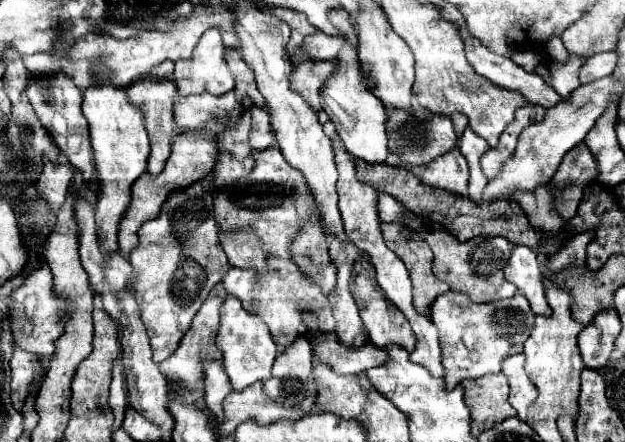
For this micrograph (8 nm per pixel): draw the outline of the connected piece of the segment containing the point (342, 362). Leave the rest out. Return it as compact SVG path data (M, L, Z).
M322 334L314 340L314 350L322 364L328 364L336 374L358 374L382 364L388 354L384 348L364 344L360 350L344 350L332 334Z

